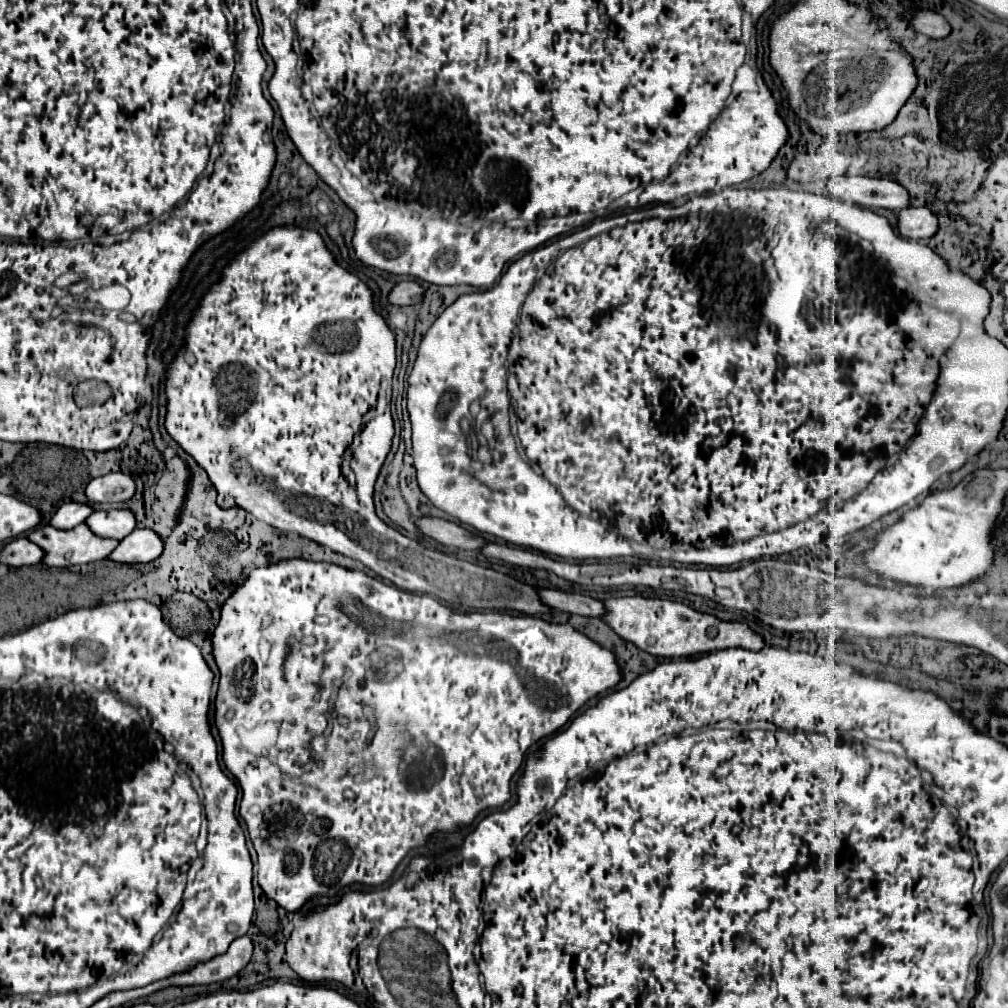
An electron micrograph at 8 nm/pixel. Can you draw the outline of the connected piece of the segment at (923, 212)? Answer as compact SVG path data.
M908 206L898 212L898 232L904 238L912 240L928 240L938 230L938 218L928 208Z

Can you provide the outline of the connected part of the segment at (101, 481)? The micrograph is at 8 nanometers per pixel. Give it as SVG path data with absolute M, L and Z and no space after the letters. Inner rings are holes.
M110 472L98 478L92 478L86 484L86 498L94 502L104 502L104 504L122 504L134 496L134 480L128 474L122 472Z

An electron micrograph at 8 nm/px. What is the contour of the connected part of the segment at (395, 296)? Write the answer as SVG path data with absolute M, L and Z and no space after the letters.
M404 280L392 288L388 300L396 306L412 306L412 304L420 304L422 296L424 296L424 288L418 282Z

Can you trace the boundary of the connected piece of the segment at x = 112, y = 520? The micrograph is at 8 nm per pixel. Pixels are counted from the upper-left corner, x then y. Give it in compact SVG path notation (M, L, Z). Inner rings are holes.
M110 508L96 510L86 518L86 526L100 538L116 538L122 540L136 528L134 514L126 508Z

